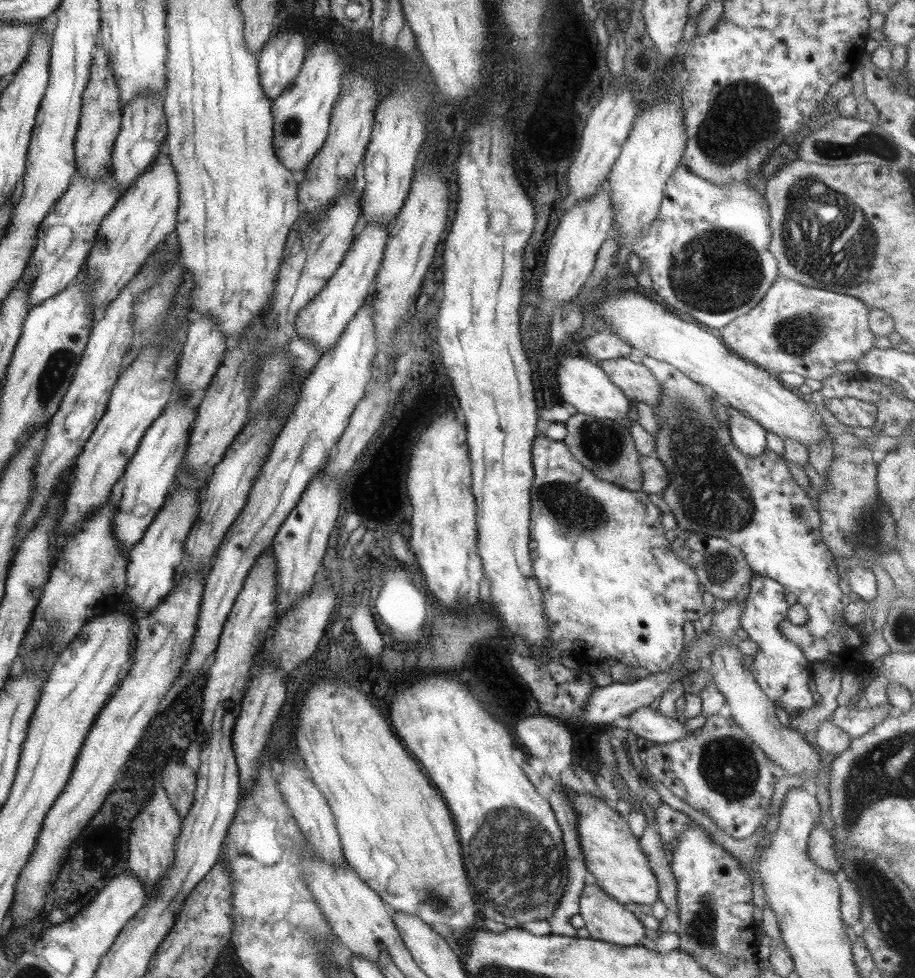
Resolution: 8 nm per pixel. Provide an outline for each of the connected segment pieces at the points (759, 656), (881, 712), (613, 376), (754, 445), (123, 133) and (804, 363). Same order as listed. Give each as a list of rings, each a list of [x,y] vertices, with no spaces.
[[[756,575],[751,576],[749,585],[750,591],[744,600],[740,628],[747,634],[747,639],[757,644],[758,648],[748,670],[761,692],[774,706],[779,706],[788,716],[805,711],[815,705],[812,692],[807,687],[811,678],[809,661],[803,657],[803,651],[783,638],[778,630],[779,622],[787,618],[788,605],[784,596],[786,592],[774,580]]]
[[[853,706],[839,708],[828,716],[829,722],[841,728],[852,739],[859,738],[887,717],[897,716],[899,712],[891,706],[873,709],[856,709]]]
[[[626,357],[601,361],[597,365],[627,399],[644,402],[652,409],[657,406],[661,385],[645,366],[635,364]]]
[[[731,406],[725,408],[725,411],[727,411],[728,432],[735,448],[743,456],[749,456],[749,458],[759,456],[763,448],[766,448],[765,434],[767,431],[765,428]]]
[[[144,95],[135,96],[123,107],[121,117],[119,131],[115,137],[110,157],[110,166],[113,168],[113,180],[117,184],[117,190],[122,195],[133,184],[133,180],[151,167],[151,164],[155,163],[156,157],[163,152],[167,131],[161,99]]]
[[[776,277],[759,303],[747,311],[747,314],[739,315],[719,330],[720,339],[729,351],[768,373],[792,372],[804,379],[821,382],[823,378],[834,374],[834,367],[838,362],[855,361],[869,352],[875,335],[868,327],[868,310],[869,307],[858,298],[803,286],[785,277]]]

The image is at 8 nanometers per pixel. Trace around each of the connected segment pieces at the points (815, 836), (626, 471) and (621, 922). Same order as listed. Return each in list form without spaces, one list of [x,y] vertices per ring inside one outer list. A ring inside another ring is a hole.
[[[821,824],[813,826],[809,832],[806,856],[813,860],[813,864],[829,874],[839,871],[839,862],[835,857],[835,842],[832,836]]]
[[[574,413],[565,422],[566,435],[562,440],[573,458],[589,470],[595,478],[610,482],[625,490],[641,491],[641,469],[639,456],[629,428],[616,421],[595,418],[581,413]]]
[[[591,874],[585,876],[581,894],[579,894],[579,916],[584,921],[585,930],[593,940],[608,942],[617,946],[633,946],[645,936],[643,924],[631,913],[625,909],[625,905],[618,903],[611,896],[605,894],[605,891],[599,887]]]

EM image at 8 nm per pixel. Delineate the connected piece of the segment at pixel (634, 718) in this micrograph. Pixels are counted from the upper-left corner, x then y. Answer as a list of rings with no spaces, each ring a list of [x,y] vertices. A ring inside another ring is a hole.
[[[655,705],[643,706],[628,716],[627,729],[637,736],[642,745],[669,744],[690,734],[683,723],[661,715]]]

